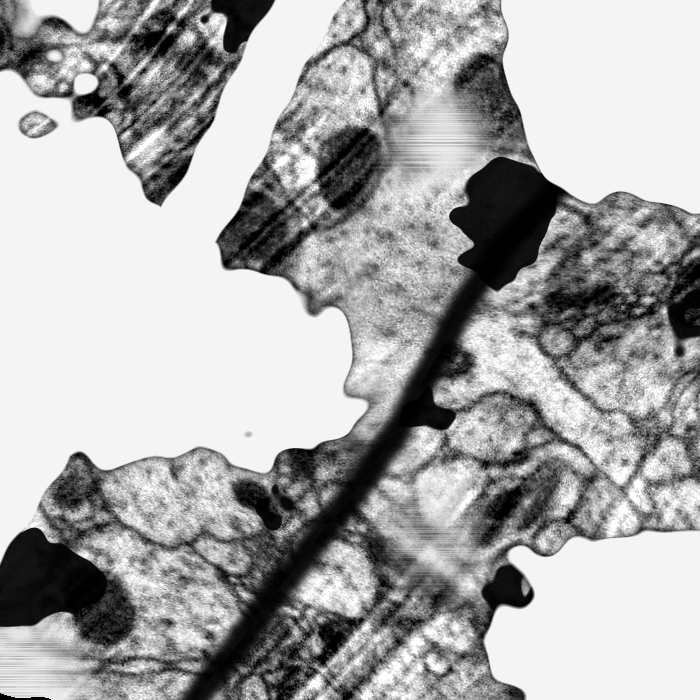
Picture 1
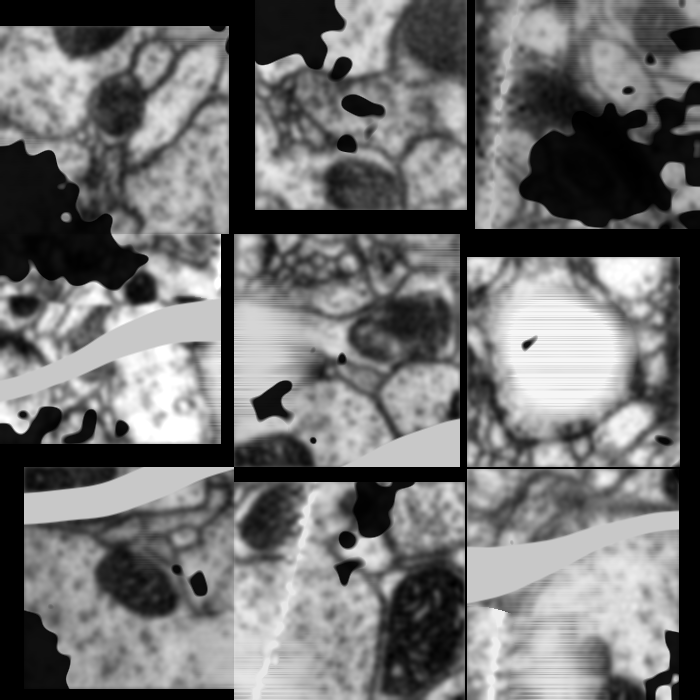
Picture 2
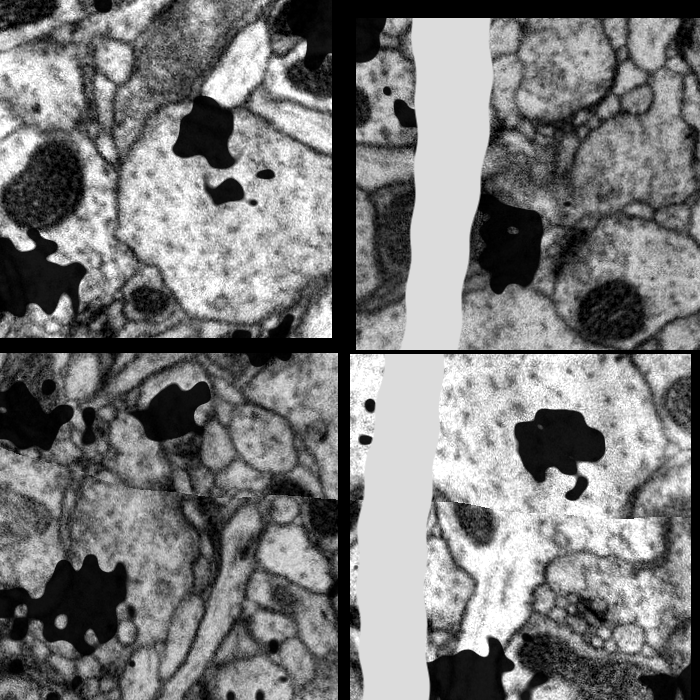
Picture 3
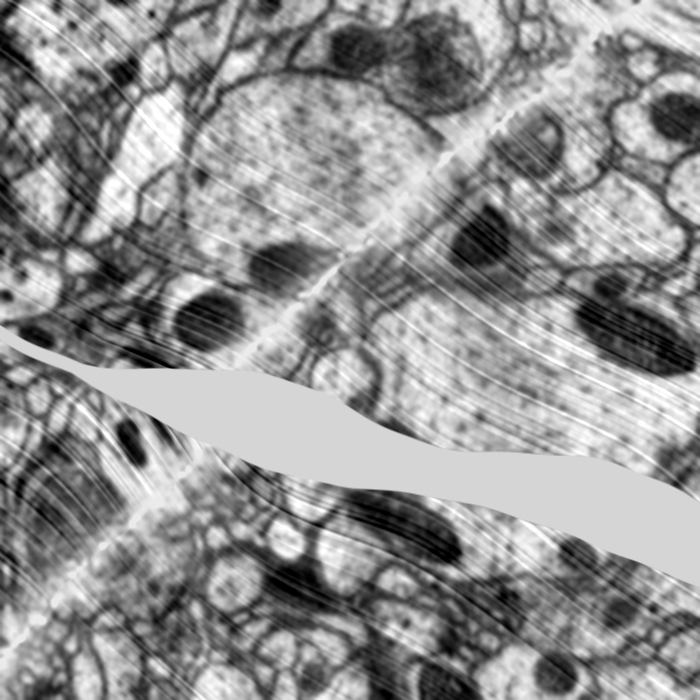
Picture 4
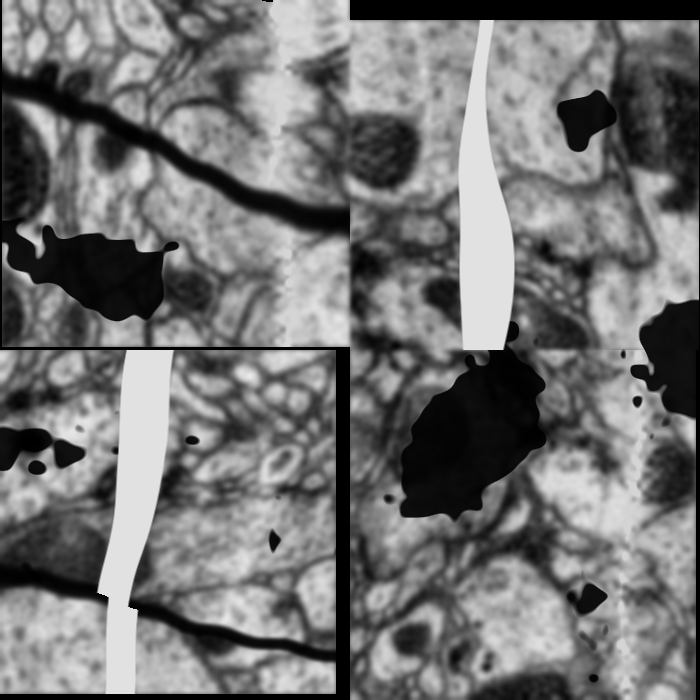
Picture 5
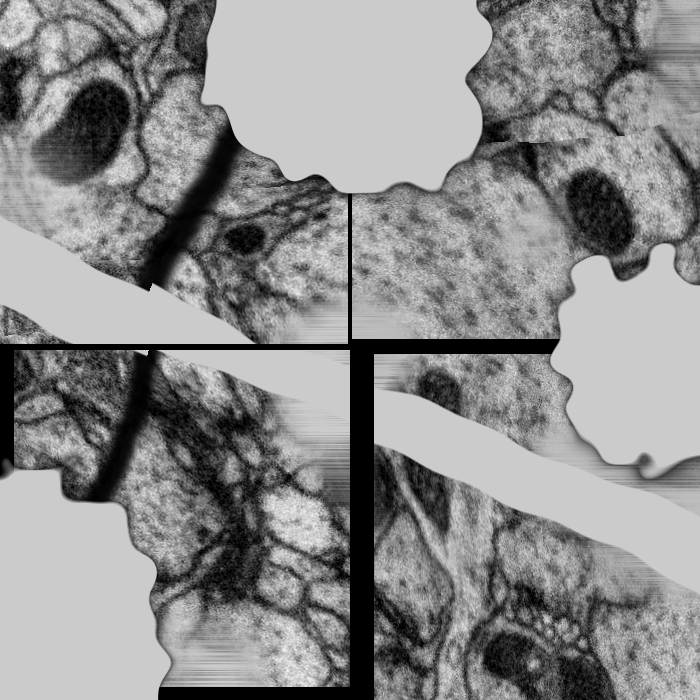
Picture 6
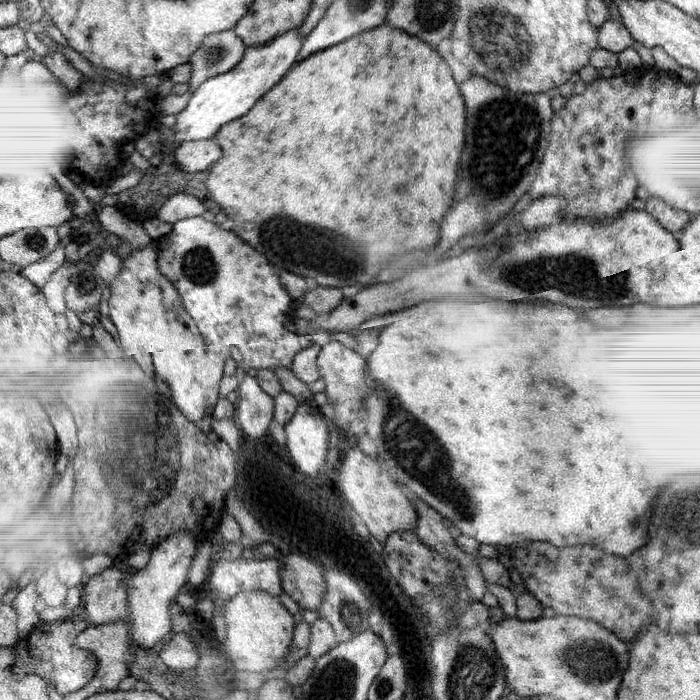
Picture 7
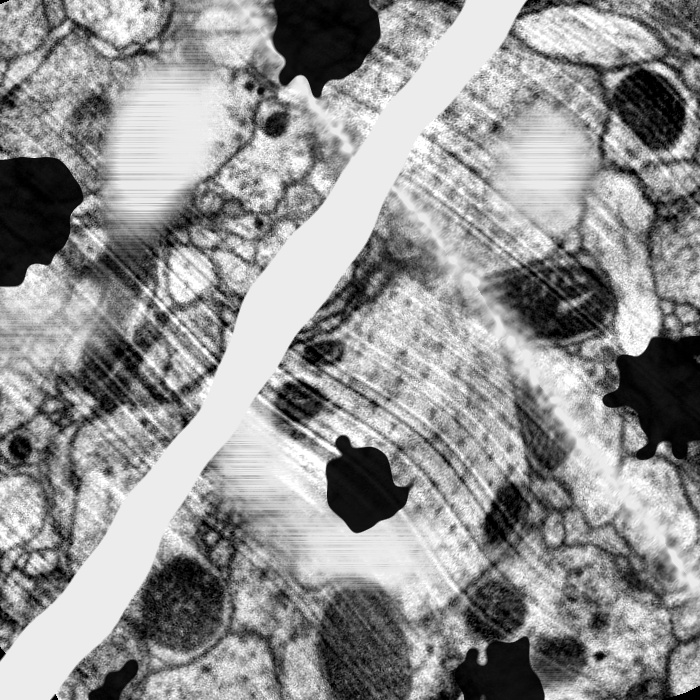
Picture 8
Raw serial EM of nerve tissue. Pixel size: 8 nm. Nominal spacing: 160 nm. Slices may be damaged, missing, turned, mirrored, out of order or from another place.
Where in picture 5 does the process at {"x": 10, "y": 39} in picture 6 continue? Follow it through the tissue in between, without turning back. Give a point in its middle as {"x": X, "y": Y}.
{"x": 77, "y": 41}

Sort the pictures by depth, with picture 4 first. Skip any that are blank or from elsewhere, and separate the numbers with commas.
4, 7, 2, 8, 1, 3, 6, 5

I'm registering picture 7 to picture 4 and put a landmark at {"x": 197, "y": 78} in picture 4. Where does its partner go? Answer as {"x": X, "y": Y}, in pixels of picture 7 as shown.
{"x": 275, "y": 59}

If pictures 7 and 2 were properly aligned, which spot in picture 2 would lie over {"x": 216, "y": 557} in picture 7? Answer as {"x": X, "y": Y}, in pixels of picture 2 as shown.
{"x": 652, "y": 425}

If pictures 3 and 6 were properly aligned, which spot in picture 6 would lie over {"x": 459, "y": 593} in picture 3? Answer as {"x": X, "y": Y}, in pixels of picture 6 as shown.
{"x": 428, "y": 583}

